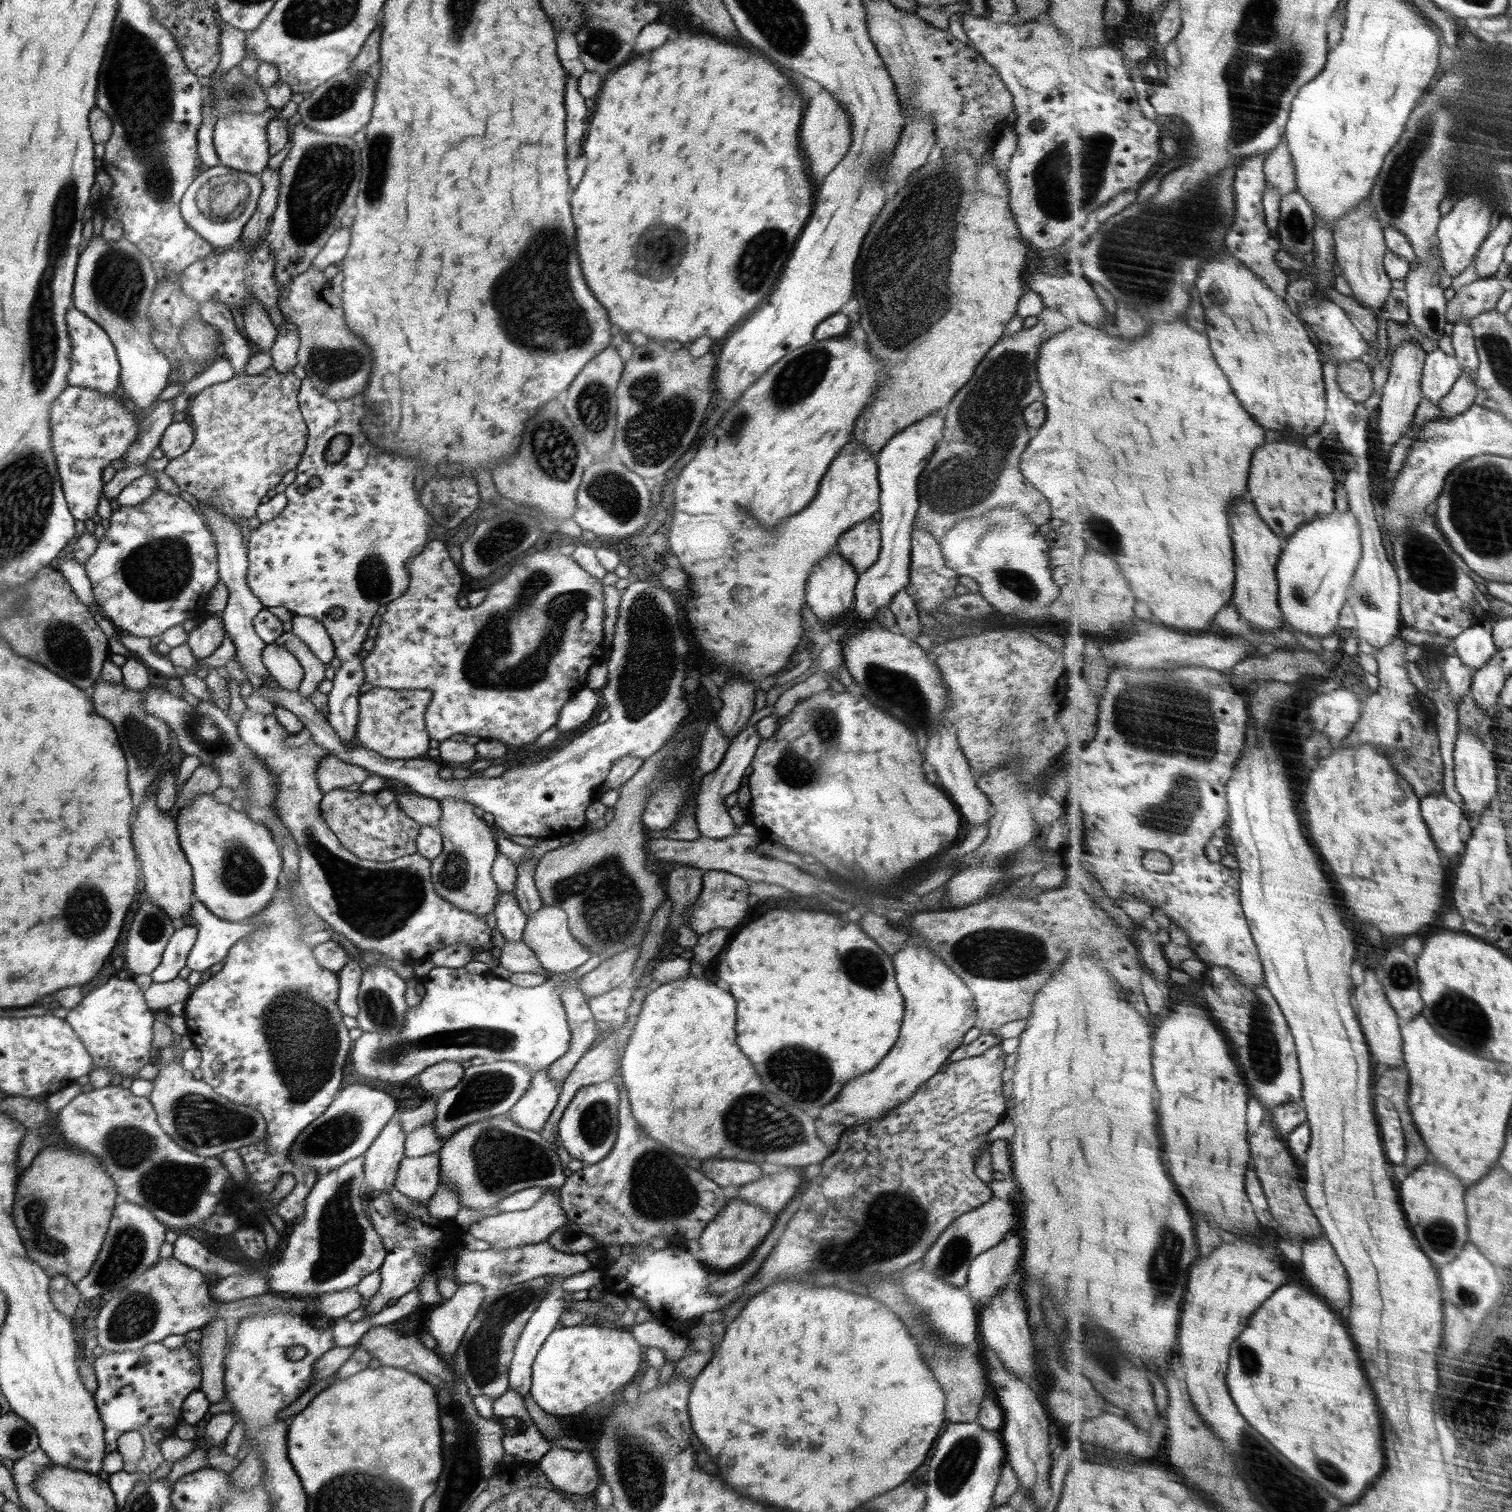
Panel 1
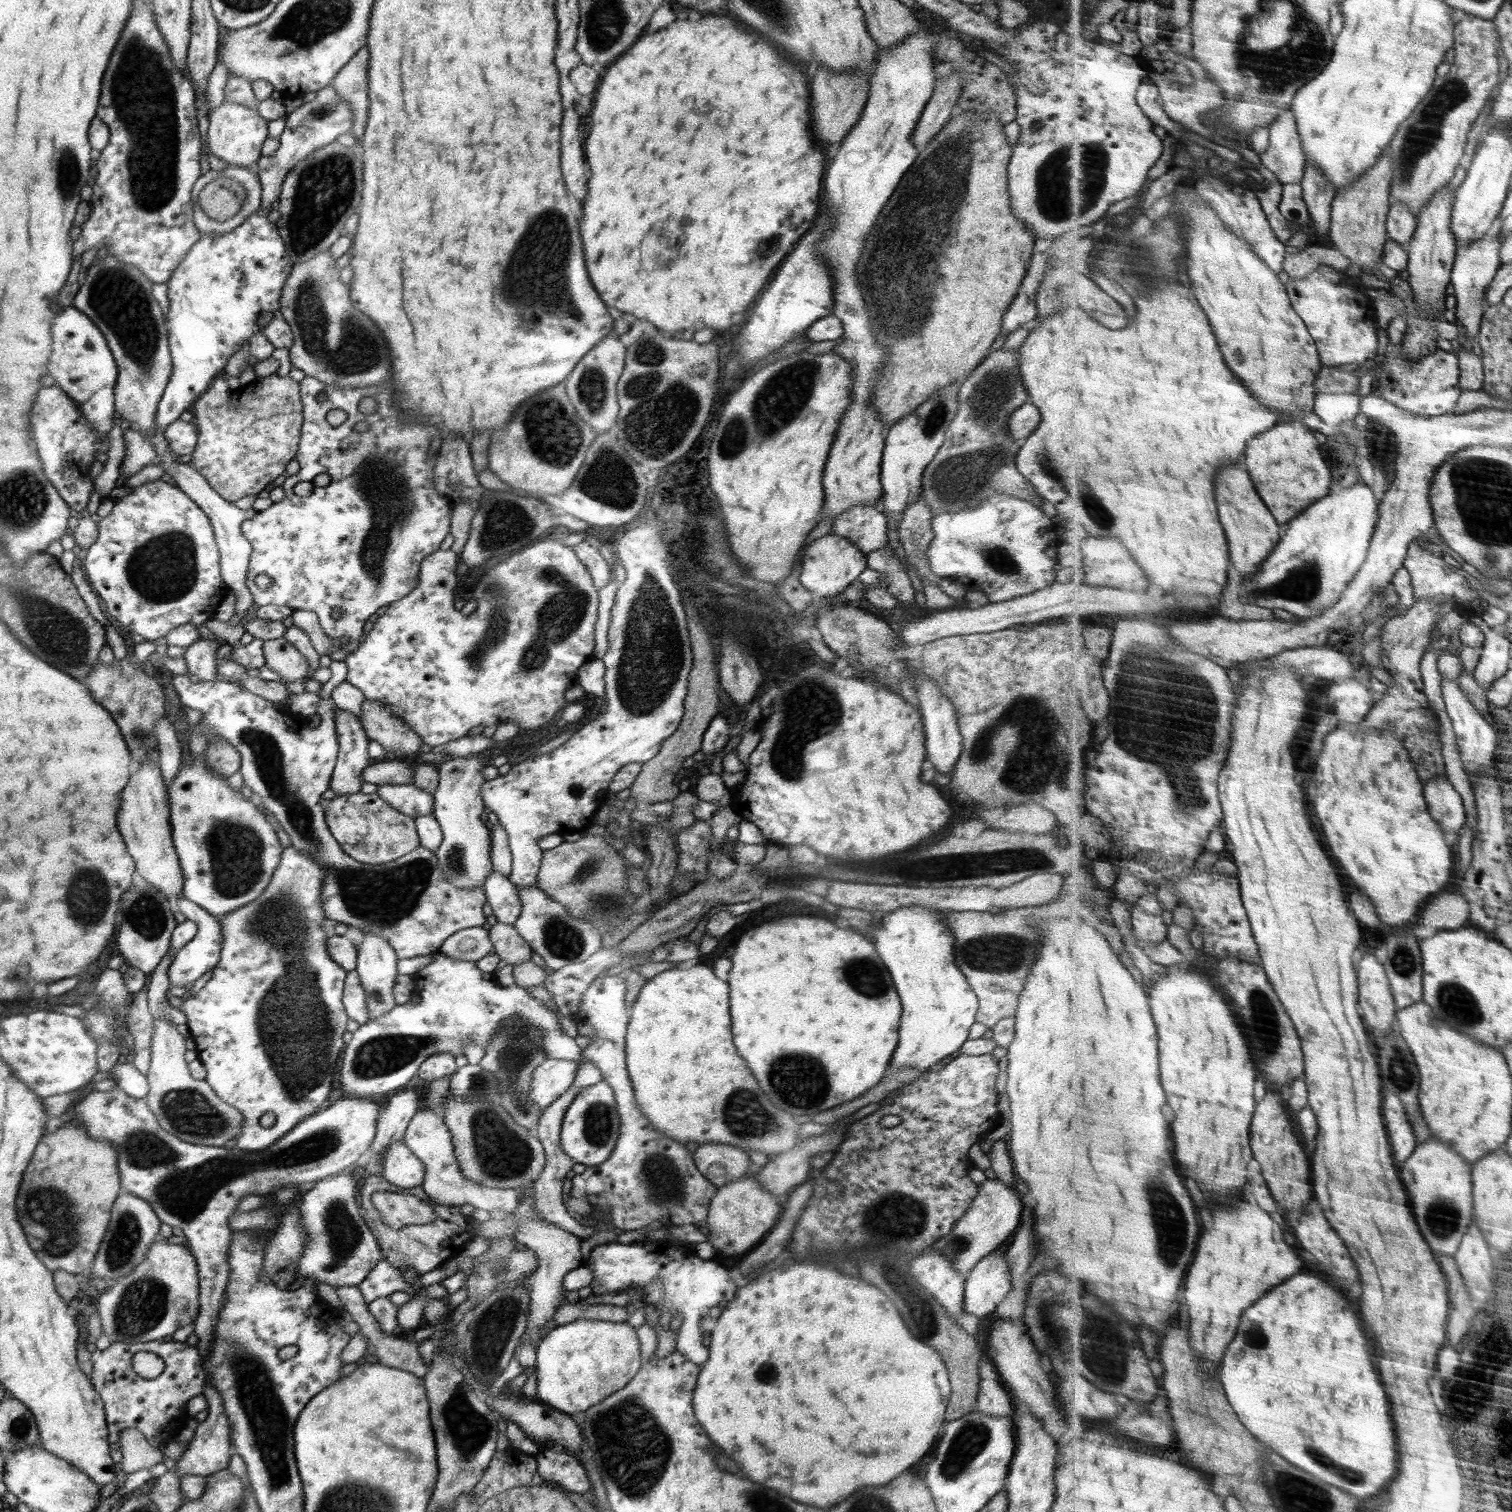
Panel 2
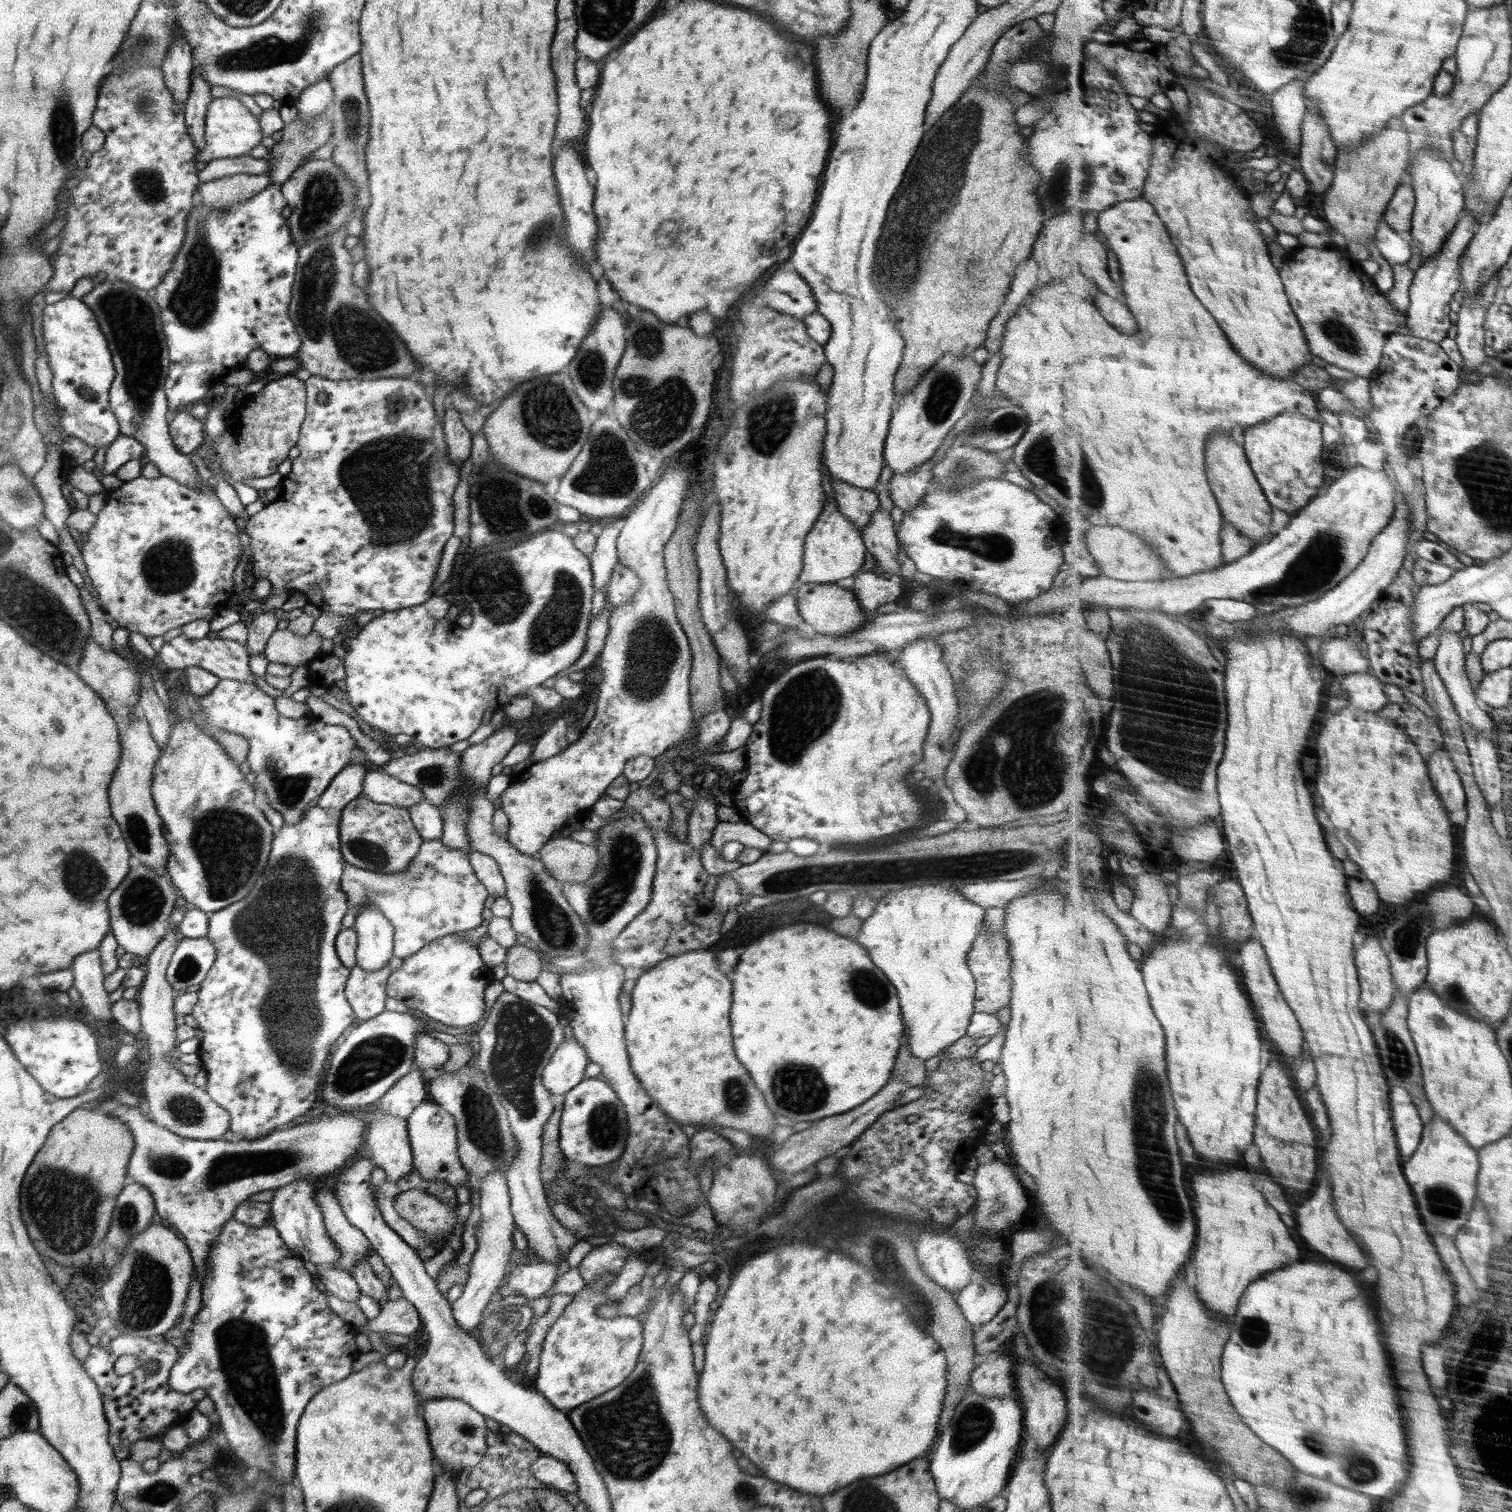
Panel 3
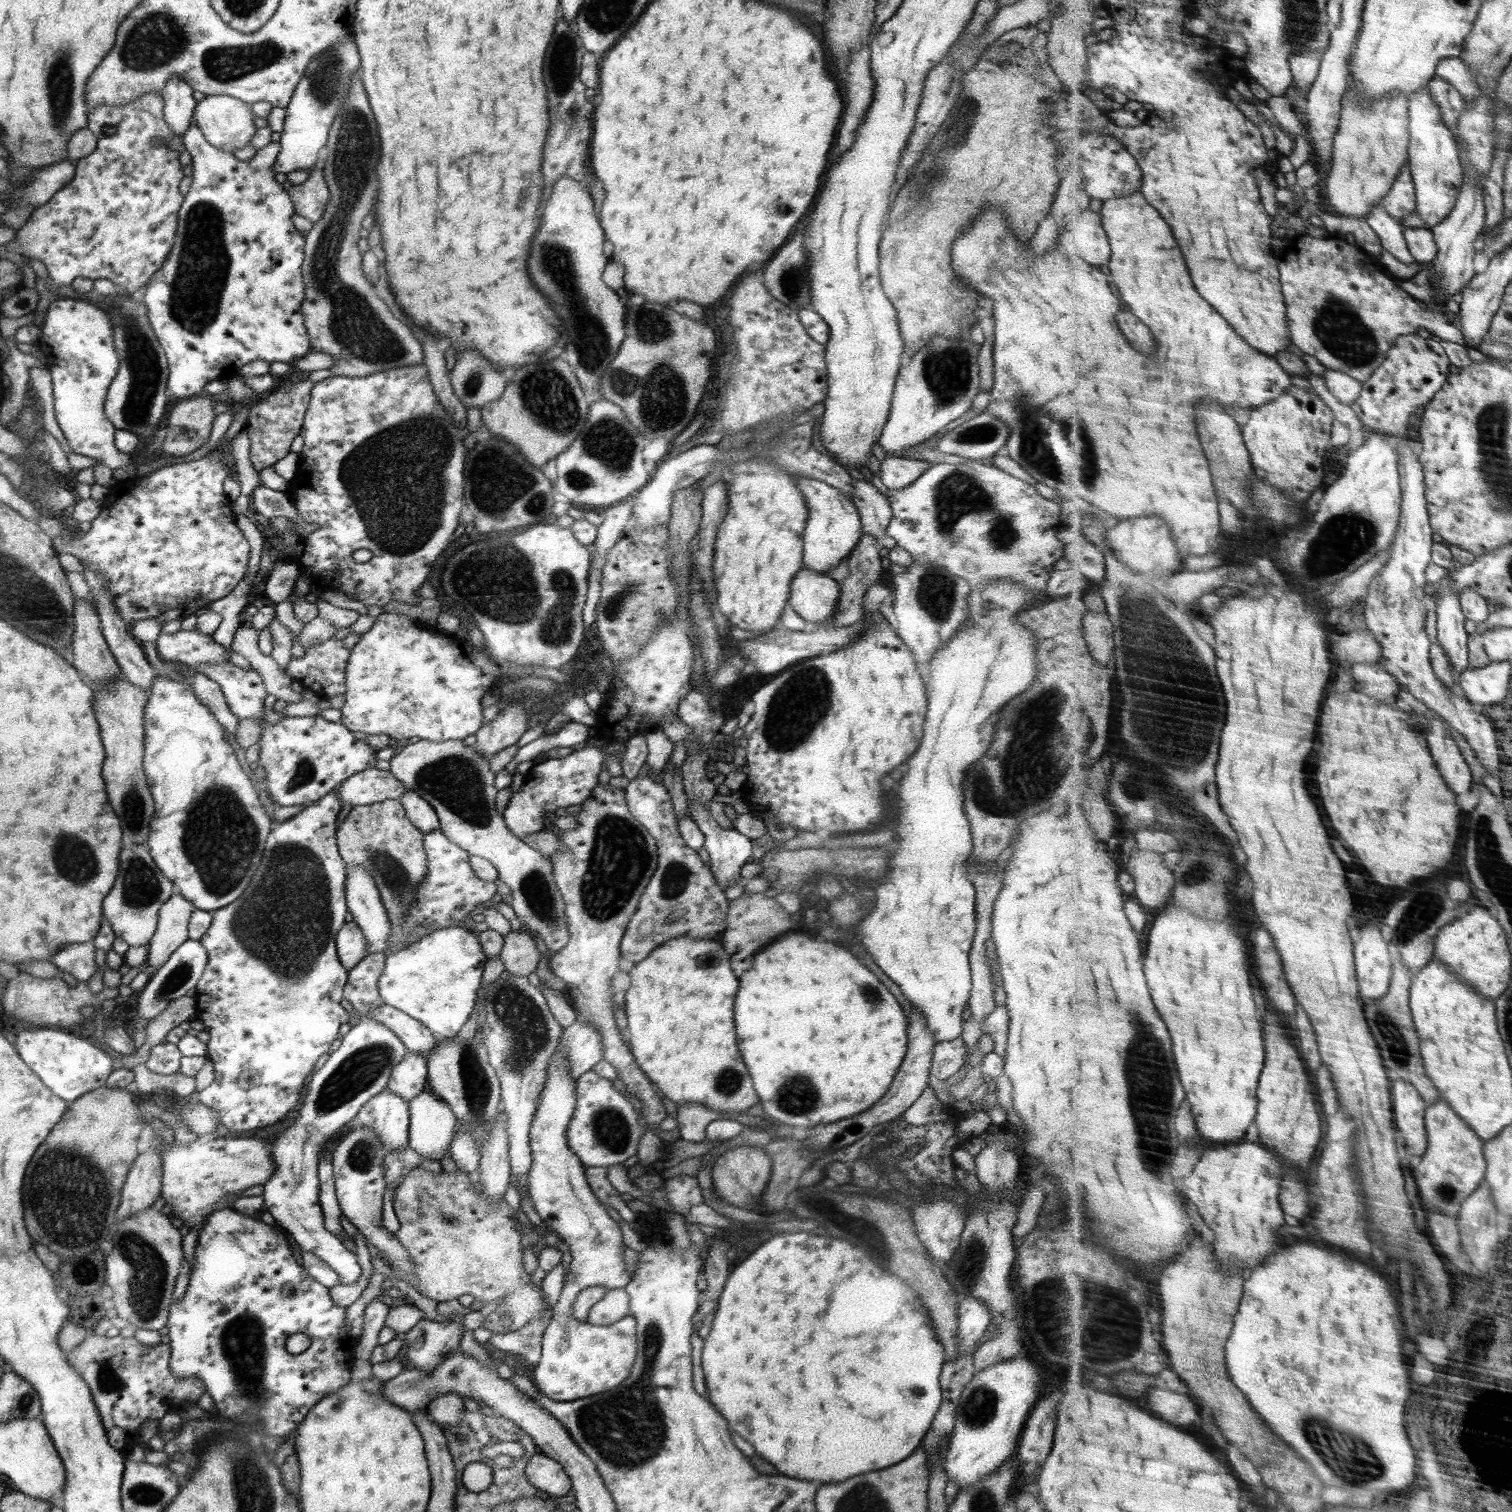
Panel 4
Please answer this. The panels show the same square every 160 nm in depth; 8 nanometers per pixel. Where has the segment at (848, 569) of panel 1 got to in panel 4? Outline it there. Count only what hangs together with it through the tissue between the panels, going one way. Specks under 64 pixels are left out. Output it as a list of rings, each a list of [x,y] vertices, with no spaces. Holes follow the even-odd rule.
[[[793,475],[793,479],[805,498],[808,519],[803,532],[803,566],[814,572],[828,573],[833,566],[847,559],[863,535],[858,509],[851,499],[837,488],[807,476]]]

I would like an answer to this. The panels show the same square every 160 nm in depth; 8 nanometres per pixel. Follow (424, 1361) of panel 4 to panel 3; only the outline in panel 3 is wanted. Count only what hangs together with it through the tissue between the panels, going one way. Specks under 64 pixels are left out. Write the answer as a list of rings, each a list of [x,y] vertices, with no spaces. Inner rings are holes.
[[[499,1168],[489,1172],[482,1178],[479,1188],[481,1220],[475,1228],[478,1247],[473,1254],[474,1259],[470,1262],[469,1279],[463,1284],[462,1294],[451,1303],[456,1324],[459,1324],[466,1334],[470,1334],[480,1324],[482,1312],[488,1306],[490,1296],[500,1286],[510,1262],[511,1252],[515,1248],[512,1241],[515,1220],[511,1211],[511,1198],[505,1174],[506,1172]]]

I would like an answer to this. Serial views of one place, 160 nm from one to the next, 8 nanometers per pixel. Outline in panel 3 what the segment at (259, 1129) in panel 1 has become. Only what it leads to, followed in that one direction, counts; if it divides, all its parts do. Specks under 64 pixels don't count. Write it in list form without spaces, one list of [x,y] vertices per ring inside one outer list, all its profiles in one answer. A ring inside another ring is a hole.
[[[175,906],[170,915],[170,929],[168,935],[144,960],[145,977],[143,984],[138,988],[138,1001],[140,1002],[141,1037],[147,1037],[143,1046],[146,1066],[141,1089],[146,1097],[150,1109],[150,1117],[158,1126],[170,1130],[177,1136],[196,1140],[223,1139],[230,1129],[230,1115],[218,1103],[212,1100],[205,1087],[196,1087],[193,1079],[183,1075],[174,1065],[165,1058],[175,1050],[176,1023],[174,1000],[177,993],[166,980],[166,971],[171,961],[173,952],[178,943],[183,939],[180,933],[180,924],[184,920],[186,908]]]

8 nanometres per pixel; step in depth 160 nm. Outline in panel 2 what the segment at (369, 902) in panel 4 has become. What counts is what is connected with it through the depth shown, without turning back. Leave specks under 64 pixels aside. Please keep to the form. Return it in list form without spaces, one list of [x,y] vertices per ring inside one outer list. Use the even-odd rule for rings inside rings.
[[[364,932],[364,939],[357,947],[357,965],[356,972],[360,979],[360,985],[364,987],[366,993],[366,1005],[370,1020],[374,1020],[387,1012],[390,1012],[397,1004],[394,1002],[392,989],[396,983],[396,977],[399,975],[397,971],[397,954],[395,950],[388,944],[385,938],[374,933]]]

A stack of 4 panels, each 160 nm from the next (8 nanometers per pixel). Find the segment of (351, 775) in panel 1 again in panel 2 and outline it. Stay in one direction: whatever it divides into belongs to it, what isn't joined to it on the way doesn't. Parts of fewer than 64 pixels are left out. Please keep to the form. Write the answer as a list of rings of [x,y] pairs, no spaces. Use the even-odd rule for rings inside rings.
[[[385,759],[366,766],[361,778],[372,784],[408,784],[412,778],[413,766],[404,762]]]

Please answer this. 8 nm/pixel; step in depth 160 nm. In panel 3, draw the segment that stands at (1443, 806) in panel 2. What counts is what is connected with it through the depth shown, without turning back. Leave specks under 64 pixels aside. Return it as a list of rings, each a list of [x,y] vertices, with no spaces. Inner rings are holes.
[[[1446,747],[1433,753],[1429,768],[1436,788],[1440,788],[1440,796],[1444,796],[1444,804],[1448,804],[1448,810],[1454,812],[1467,808],[1468,795],[1463,776]]]

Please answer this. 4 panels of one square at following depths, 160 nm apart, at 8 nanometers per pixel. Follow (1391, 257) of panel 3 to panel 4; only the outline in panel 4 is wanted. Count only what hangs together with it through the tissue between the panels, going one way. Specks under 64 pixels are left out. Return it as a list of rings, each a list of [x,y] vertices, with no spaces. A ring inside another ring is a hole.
[[[1383,204],[1377,206],[1369,214],[1368,222],[1381,236],[1385,250],[1408,264],[1418,263],[1409,247],[1409,242],[1405,235],[1405,226],[1401,220],[1391,215]]]

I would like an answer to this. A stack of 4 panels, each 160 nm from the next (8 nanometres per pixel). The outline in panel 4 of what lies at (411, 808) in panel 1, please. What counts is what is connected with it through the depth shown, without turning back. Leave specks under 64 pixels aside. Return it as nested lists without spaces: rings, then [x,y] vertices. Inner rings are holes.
[[[372,767],[362,772],[357,772],[349,776],[344,782],[340,783],[335,790],[344,804],[350,803],[352,806],[369,805],[383,800],[396,800],[407,791],[406,786],[402,784],[390,771],[380,770],[378,767]]]

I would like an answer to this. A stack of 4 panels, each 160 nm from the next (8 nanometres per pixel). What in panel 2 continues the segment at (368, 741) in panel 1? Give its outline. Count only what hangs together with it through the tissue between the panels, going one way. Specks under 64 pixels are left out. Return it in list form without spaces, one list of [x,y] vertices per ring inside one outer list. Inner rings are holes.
[[[365,699],[361,706],[361,725],[367,734],[370,742],[380,743],[387,752],[386,758],[391,759],[394,756],[416,754],[420,750],[420,744],[423,740],[416,734],[405,720],[397,717],[388,707],[385,707],[380,701]]]

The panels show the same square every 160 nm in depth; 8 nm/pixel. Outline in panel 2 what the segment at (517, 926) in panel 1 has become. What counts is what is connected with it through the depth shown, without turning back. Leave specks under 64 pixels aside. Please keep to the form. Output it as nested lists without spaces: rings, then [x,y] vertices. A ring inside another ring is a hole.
[[[492,868],[492,872],[488,872],[484,881],[483,890],[498,922],[513,926],[520,917],[522,902],[518,898],[517,888],[509,878]]]

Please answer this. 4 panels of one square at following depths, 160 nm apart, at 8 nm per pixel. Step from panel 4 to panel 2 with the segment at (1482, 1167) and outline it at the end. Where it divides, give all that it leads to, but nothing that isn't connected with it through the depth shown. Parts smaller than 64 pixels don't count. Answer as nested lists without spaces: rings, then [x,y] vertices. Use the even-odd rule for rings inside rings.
[[[1434,1138],[1420,1146],[1416,1156],[1402,1166],[1401,1175],[1408,1184],[1408,1194],[1414,1200],[1416,1216],[1424,1238],[1432,1244],[1434,1252],[1455,1255],[1475,1220],[1474,1164],[1470,1164],[1451,1144]]]

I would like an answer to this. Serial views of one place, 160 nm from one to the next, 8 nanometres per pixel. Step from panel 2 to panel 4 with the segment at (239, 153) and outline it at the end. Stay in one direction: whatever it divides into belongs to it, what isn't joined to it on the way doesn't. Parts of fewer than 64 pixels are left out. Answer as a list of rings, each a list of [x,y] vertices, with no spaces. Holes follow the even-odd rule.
[[[206,95],[197,103],[193,120],[196,121],[197,127],[202,131],[205,139],[226,153],[251,144],[251,138],[257,129],[254,124],[254,115],[249,104],[233,96]]]

